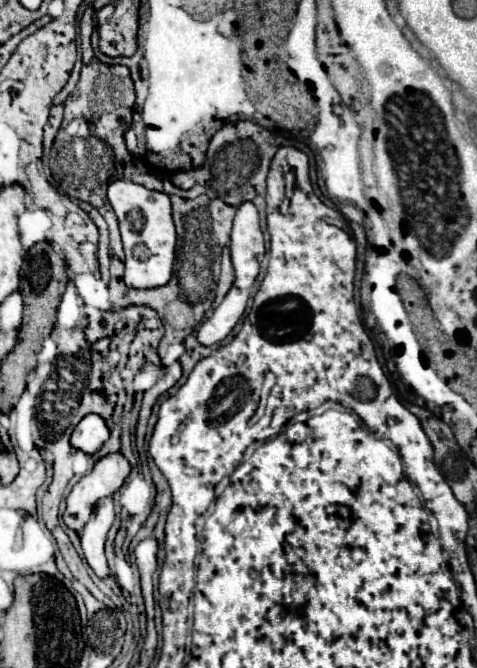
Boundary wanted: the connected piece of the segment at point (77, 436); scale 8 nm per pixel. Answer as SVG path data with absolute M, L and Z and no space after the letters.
M88 414L74 428L70 444L76 450L82 450L86 454L94 454L102 448L102 444L108 440L108 436L110 436L110 430L108 430L106 422L98 414Z

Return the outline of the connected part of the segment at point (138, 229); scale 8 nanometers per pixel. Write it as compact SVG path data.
M116 180L108 186L108 202L112 204L120 222L120 234L126 254L126 272L124 272L126 286L136 290L166 286L172 278L174 246L176 246L176 228L172 222L172 208L168 194L148 190L130 180Z

